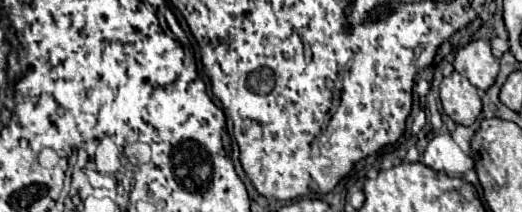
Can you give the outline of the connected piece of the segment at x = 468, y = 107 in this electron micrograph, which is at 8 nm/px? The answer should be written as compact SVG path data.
M453 72L451 76L443 78L441 104L445 114L455 124L461 124L461 126L471 126L481 114L481 98L477 88L471 86L471 82L459 72Z

